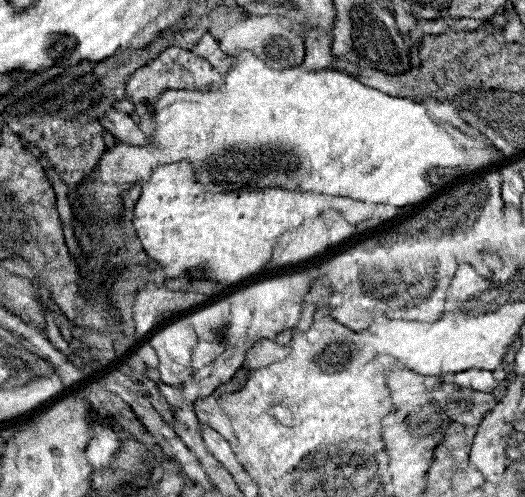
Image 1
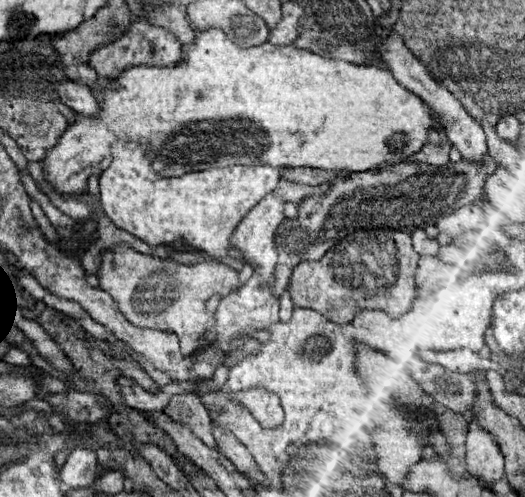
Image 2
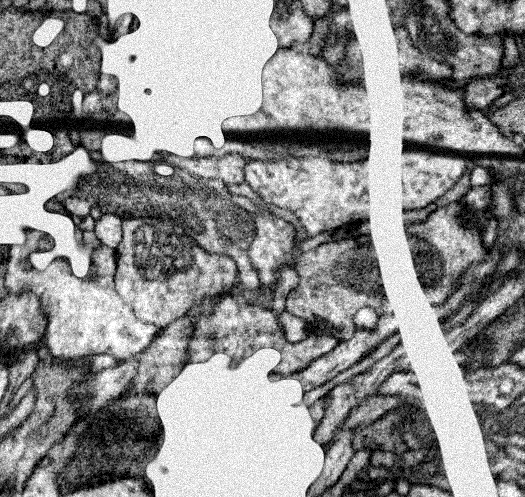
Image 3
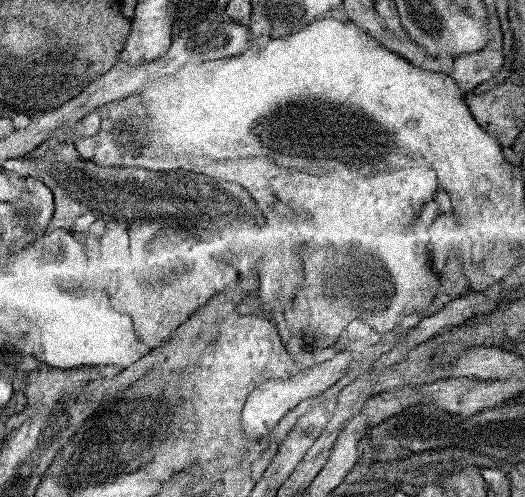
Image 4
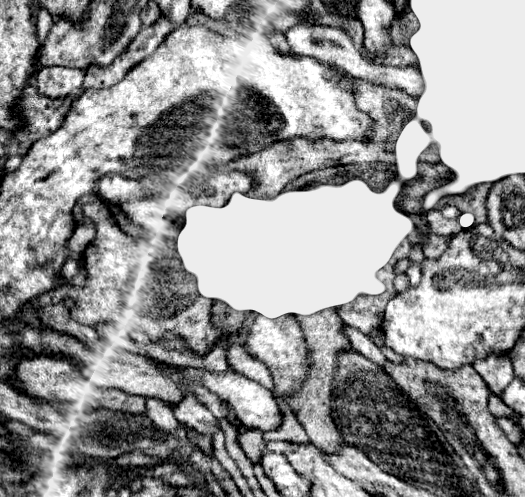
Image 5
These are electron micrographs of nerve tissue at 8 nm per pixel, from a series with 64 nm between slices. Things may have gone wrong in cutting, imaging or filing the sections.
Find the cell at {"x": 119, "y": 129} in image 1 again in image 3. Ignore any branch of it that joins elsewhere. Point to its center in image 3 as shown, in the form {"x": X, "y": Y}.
{"x": 480, "y": 94}

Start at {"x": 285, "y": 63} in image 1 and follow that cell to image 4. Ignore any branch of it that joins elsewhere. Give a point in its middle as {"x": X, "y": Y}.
{"x": 291, "y": 8}

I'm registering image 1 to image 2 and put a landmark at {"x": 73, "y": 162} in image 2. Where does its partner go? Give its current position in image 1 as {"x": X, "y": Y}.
{"x": 111, "y": 184}

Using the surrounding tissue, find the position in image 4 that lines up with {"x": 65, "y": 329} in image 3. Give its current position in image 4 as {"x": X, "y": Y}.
{"x": 61, "y": 345}

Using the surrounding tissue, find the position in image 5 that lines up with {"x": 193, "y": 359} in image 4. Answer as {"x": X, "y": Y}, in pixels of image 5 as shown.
{"x": 326, "y": 342}

